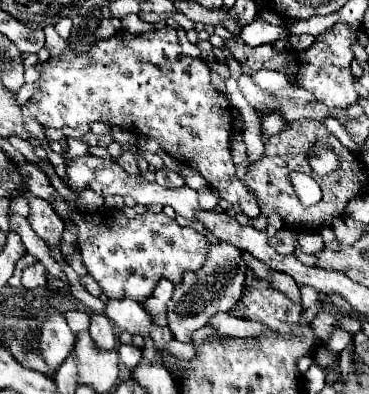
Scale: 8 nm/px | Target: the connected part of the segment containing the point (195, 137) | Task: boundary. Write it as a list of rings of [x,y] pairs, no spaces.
[[[171,27],[139,35],[120,30],[109,39],[97,41],[91,51],[77,53],[67,45],[59,55],[45,61],[43,77],[29,101],[29,113],[43,127],[71,127],[85,135],[91,131],[91,123],[103,121],[109,125],[117,125],[125,131],[155,139],[161,149],[167,151],[173,159],[197,169],[205,177],[205,181],[219,191],[223,199],[227,199],[231,205],[239,205],[249,219],[255,219],[261,213],[259,203],[239,181],[229,149],[233,131],[231,105],[223,93],[213,89],[213,85],[209,83],[209,73],[209,67],[201,59],[183,55],[181,45],[177,43],[175,29]]]

